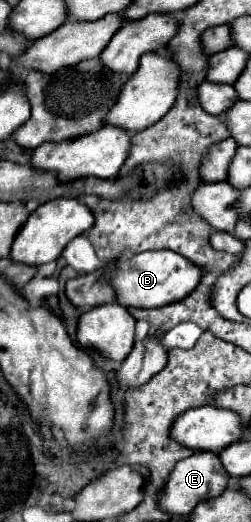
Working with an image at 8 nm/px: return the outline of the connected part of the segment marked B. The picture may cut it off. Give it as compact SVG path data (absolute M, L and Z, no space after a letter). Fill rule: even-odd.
M172 250L140 252L132 258L116 258L108 262L108 266L116 266L116 270L112 270L112 286L116 286L116 302L126 308L160 308L172 304L188 296L200 280L200 268Z

